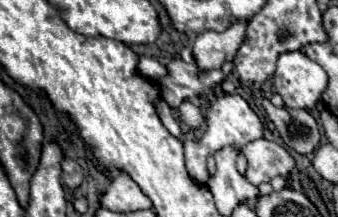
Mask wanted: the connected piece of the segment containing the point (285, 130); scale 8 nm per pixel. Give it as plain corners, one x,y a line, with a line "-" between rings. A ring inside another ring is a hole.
263,98
263,108
289,150
311,154
319,146
319,128
307,110
287,106
275,108
267,98

